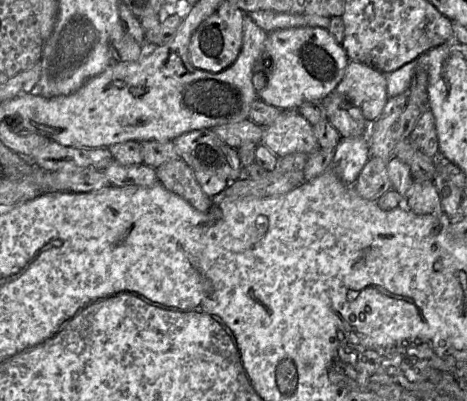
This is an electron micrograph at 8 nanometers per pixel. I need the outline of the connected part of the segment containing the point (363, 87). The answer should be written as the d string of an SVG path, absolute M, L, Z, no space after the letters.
M349 61L344 76L334 90L360 110L368 124L377 120L388 101L384 73L357 61Z

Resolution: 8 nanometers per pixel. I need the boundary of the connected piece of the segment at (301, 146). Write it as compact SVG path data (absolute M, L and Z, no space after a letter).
M297 110L283 111L271 125L264 127L261 143L277 157L297 152L310 154L319 148L313 126Z

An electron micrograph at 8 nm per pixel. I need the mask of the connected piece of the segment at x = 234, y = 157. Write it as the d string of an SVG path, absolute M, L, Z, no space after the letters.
M198 129L172 140L179 158L192 170L213 172L229 181L241 177L237 150L226 144L212 129Z

